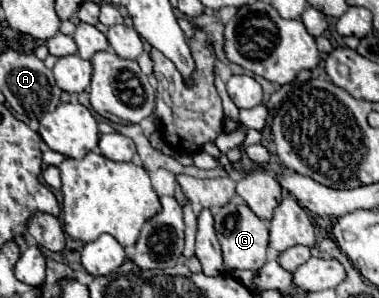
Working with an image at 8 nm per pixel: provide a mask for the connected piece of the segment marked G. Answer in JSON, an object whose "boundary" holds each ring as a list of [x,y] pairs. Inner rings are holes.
{"boundary":[[[233,197],[225,207],[217,209],[215,231],[223,249],[225,269],[259,269],[267,259],[267,243],[269,243],[269,227],[245,205],[243,199]]]}

